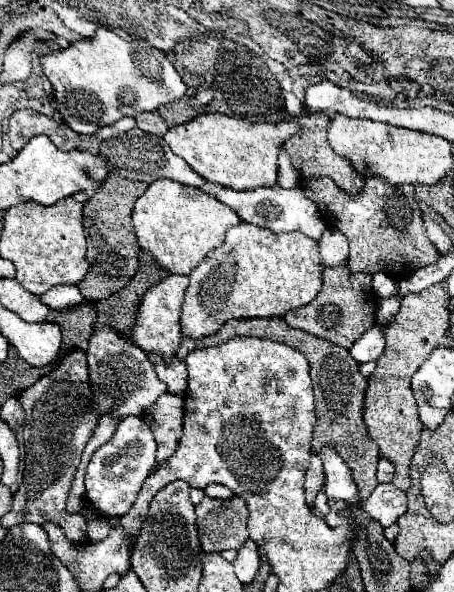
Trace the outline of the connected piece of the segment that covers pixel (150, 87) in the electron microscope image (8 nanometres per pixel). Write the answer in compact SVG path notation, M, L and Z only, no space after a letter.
M99 28L97 36L93 38L83 38L79 42L73 42L65 50L55 50L49 54L41 56L41 68L45 76L49 78L53 86L53 98L57 104L57 112L65 120L65 124L75 130L77 134L93 134L97 128L113 124L121 120L123 116L137 116L147 110L157 110L159 104L179 100L185 94L185 84L177 70L173 68L169 56L155 46L151 46L147 40L123 40L109 28Z

